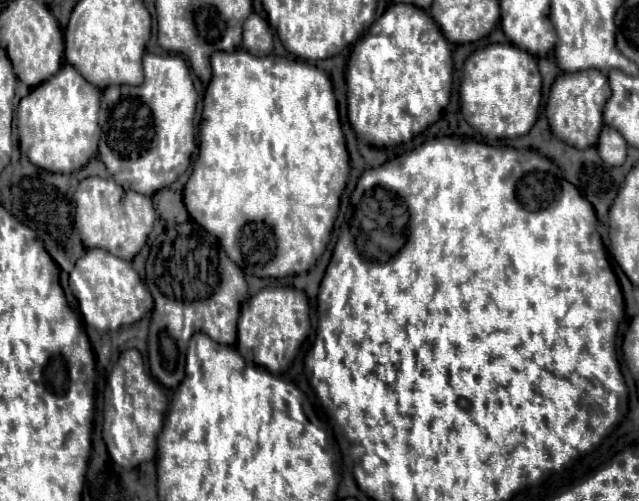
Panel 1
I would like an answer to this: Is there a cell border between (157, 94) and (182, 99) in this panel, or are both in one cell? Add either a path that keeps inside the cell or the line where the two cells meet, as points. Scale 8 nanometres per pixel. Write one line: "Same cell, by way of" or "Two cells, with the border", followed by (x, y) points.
Same cell, by way of (164, 101)

